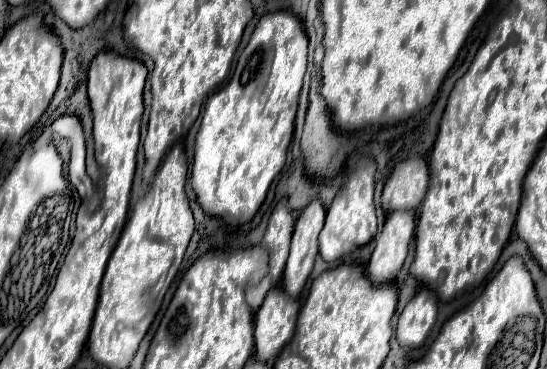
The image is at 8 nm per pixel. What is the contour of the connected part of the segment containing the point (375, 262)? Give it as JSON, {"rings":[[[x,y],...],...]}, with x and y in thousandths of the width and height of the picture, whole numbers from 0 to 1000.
{"rings":[[[717,572],[706,588],[698,631],[687,642],[684,686],[673,707],[673,751],[680,767],[713,767],[746,686],[746,659],[757,637],[761,577],[757,572]]]}

